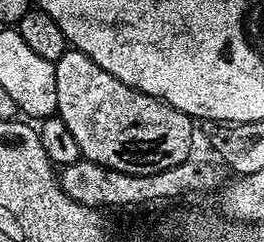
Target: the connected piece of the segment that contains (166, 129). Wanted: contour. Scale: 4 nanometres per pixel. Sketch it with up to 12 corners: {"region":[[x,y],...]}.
{"region":[[76,50],[56,115],[84,159],[159,174],[194,155],[195,121]]}

